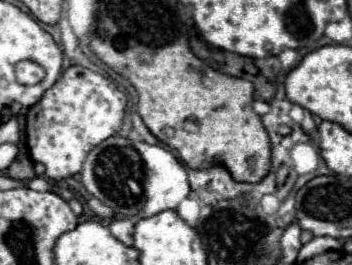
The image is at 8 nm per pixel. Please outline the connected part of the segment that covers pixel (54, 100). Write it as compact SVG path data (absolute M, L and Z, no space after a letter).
M78 65L64 69L62 77L36 105L32 105L26 117L26 143L30 157L46 167L46 177L52 181L76 175L86 153L120 129L124 107L124 93L106 77Z

